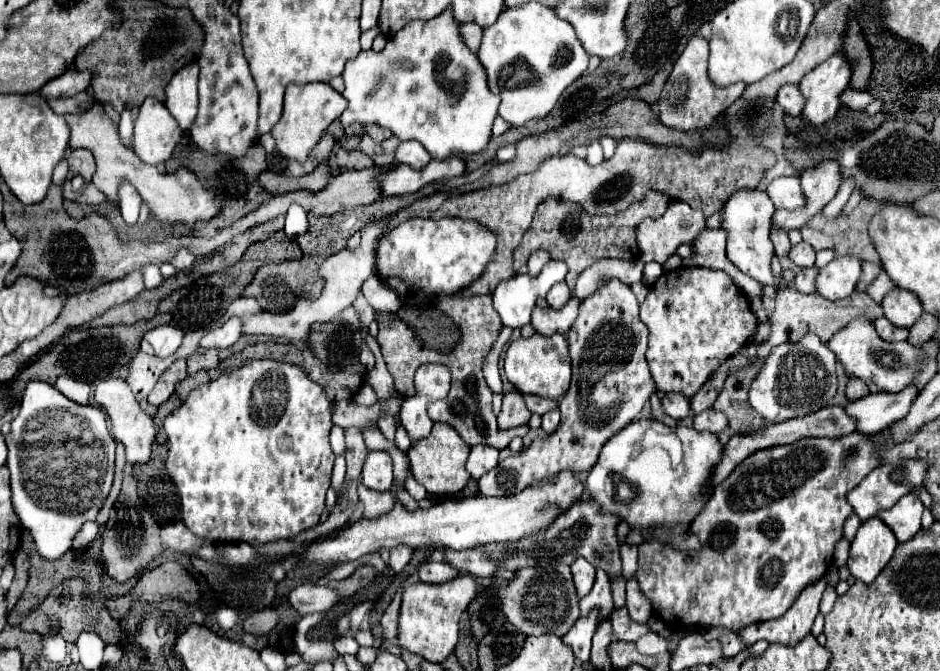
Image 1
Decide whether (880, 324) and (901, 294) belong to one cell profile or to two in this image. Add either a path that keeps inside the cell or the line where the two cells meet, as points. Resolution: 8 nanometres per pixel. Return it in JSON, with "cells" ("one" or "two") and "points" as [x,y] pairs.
{"cells":"two","points":[[884,316],[886,317],[886,319],[889,319],[894,325],[909,330]]}

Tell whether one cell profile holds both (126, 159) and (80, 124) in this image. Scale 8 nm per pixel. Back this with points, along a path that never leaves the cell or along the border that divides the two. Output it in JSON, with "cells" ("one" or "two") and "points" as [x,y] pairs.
{"cells":"one","points":[[104,138]]}

